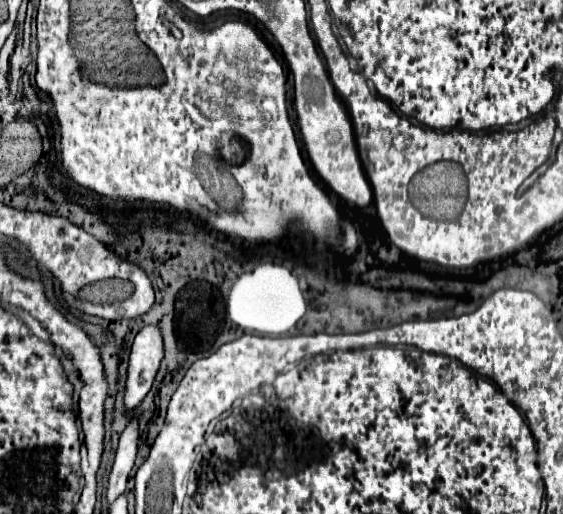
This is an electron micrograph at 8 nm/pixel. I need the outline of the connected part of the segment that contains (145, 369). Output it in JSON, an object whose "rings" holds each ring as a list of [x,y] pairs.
{"rings":[[[155,324],[143,326],[135,336],[129,356],[127,370],[127,390],[125,390],[125,406],[133,410],[151,390],[159,364],[163,360],[163,336],[161,328]]]}

